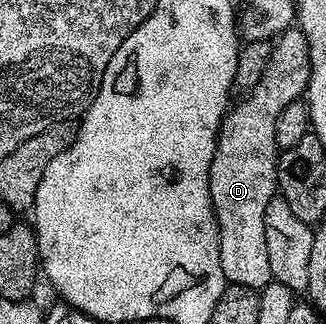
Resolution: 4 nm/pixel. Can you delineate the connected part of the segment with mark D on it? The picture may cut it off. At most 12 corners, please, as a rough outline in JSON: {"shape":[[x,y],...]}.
{"shape":[[293,25],[261,80],[224,113],[210,161],[222,273],[273,282],[266,205],[277,198],[275,122],[307,92]]}

